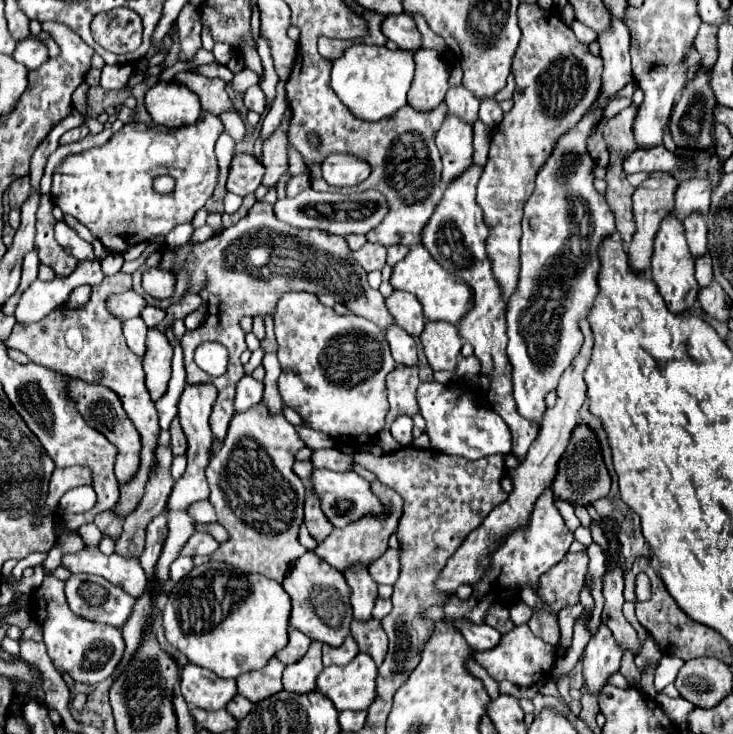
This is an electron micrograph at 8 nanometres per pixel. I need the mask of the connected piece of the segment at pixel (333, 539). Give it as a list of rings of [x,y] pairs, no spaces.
[[[373,480],[371,482],[371,490],[373,494],[381,500],[383,504],[383,512],[379,516],[375,514],[369,514],[369,516],[363,516],[361,520],[345,526],[345,528],[335,528],[327,540],[323,540],[321,544],[317,544],[317,548],[313,550],[319,558],[323,558],[325,562],[329,562],[331,566],[335,566],[337,570],[345,570],[347,566],[355,564],[355,562],[361,562],[361,564],[371,564],[387,546],[387,538],[395,532],[397,524],[399,524],[399,518],[403,514],[403,500],[401,496],[391,490],[389,486],[381,484],[379,480]]]

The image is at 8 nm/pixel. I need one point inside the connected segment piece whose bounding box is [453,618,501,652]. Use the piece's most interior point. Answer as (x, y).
(480, 637)

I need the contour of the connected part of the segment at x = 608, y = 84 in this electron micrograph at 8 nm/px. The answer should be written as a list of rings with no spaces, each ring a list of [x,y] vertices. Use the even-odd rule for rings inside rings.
[[[611,16],[609,28],[601,32],[597,40],[601,44],[601,56],[605,62],[601,98],[609,98],[615,96],[625,84],[633,82],[629,60],[629,30],[621,18]]]

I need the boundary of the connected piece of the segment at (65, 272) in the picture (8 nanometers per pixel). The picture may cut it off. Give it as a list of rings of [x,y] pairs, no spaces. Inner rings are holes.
[[[41,196],[41,208],[37,210],[37,236],[35,244],[39,248],[39,260],[53,268],[57,278],[65,278],[74,271],[78,260],[63,250],[63,246],[53,236],[55,218],[51,214],[53,200],[49,196]]]

